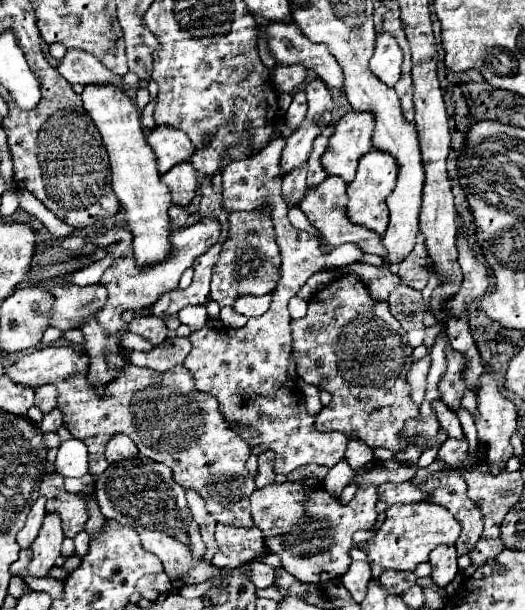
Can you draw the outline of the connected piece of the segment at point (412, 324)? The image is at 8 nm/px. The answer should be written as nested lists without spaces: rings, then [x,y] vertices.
[[[398,285],[388,297],[388,305],[390,305],[390,313],[400,321],[402,329],[408,333],[408,343],[412,347],[422,345],[424,339],[422,315],[426,309],[422,293],[412,287]]]

